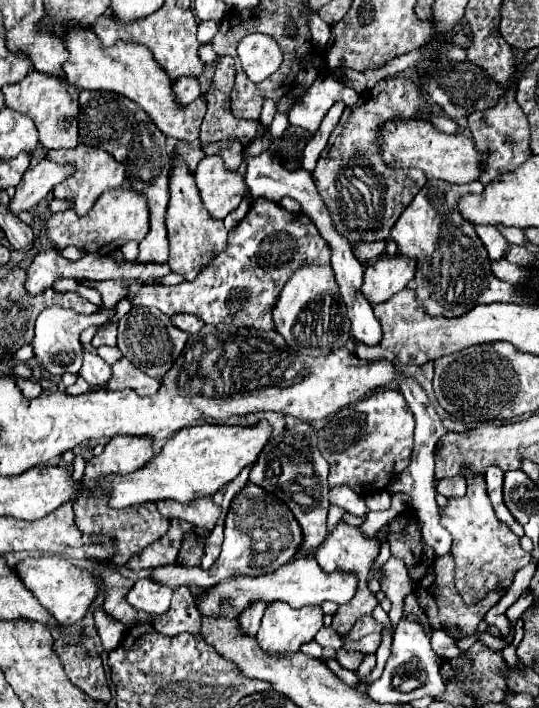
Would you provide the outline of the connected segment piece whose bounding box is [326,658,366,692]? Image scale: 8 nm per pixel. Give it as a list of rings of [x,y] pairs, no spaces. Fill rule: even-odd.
[[[328,658],[328,660],[326,660],[326,666],[328,666],[328,668],[330,668],[330,670],[340,678],[340,680],[344,680],[348,686],[354,686],[356,690],[366,692],[366,686],[360,686],[360,684],[358,684],[358,680],[356,680],[356,672],[342,668],[334,658]]]

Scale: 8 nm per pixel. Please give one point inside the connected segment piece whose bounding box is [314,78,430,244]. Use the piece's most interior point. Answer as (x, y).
(365, 197)

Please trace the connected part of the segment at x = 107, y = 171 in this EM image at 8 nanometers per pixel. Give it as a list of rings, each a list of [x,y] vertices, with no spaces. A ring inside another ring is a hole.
[[[78,144],[74,150],[50,150],[48,152],[48,158],[54,160],[54,162],[72,162],[76,166],[76,174],[66,178],[62,184],[58,184],[54,188],[54,196],[56,198],[72,198],[74,200],[74,212],[78,216],[84,216],[92,206],[94,202],[98,200],[98,196],[104,192],[104,190],[110,190],[110,188],[118,188],[124,184],[126,180],[126,166],[116,162],[106,150],[102,148],[94,148],[94,146],[86,146],[86,144]]]

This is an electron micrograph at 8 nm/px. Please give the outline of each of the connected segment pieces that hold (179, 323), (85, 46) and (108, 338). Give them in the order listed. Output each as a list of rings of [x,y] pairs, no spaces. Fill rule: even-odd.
[[[178,314],[178,316],[172,316],[172,322],[174,322],[176,328],[180,328],[180,330],[184,330],[188,334],[196,334],[204,326],[204,322],[198,320],[194,314]]]
[[[48,18],[46,28],[50,28],[50,32],[56,32],[62,44],[66,44],[70,56],[62,66],[62,70],[66,72],[66,80],[70,84],[78,86],[80,90],[108,90],[134,100],[138,106],[142,106],[148,112],[154,124],[170,138],[188,140],[188,142],[198,138],[200,124],[206,114],[206,100],[198,98],[194,100],[194,104],[186,104],[186,108],[182,108],[182,104],[178,104],[172,90],[174,80],[170,80],[162,72],[162,68],[158,68],[150,48],[142,44],[126,44],[124,40],[118,40],[118,44],[104,48],[92,28],[82,28],[82,24],[74,20],[56,24],[58,28],[56,30],[54,18]]]
[[[117,324],[103,325],[98,333],[94,336],[91,344],[96,349],[100,346],[116,346],[117,345],[117,334],[118,326]]]

